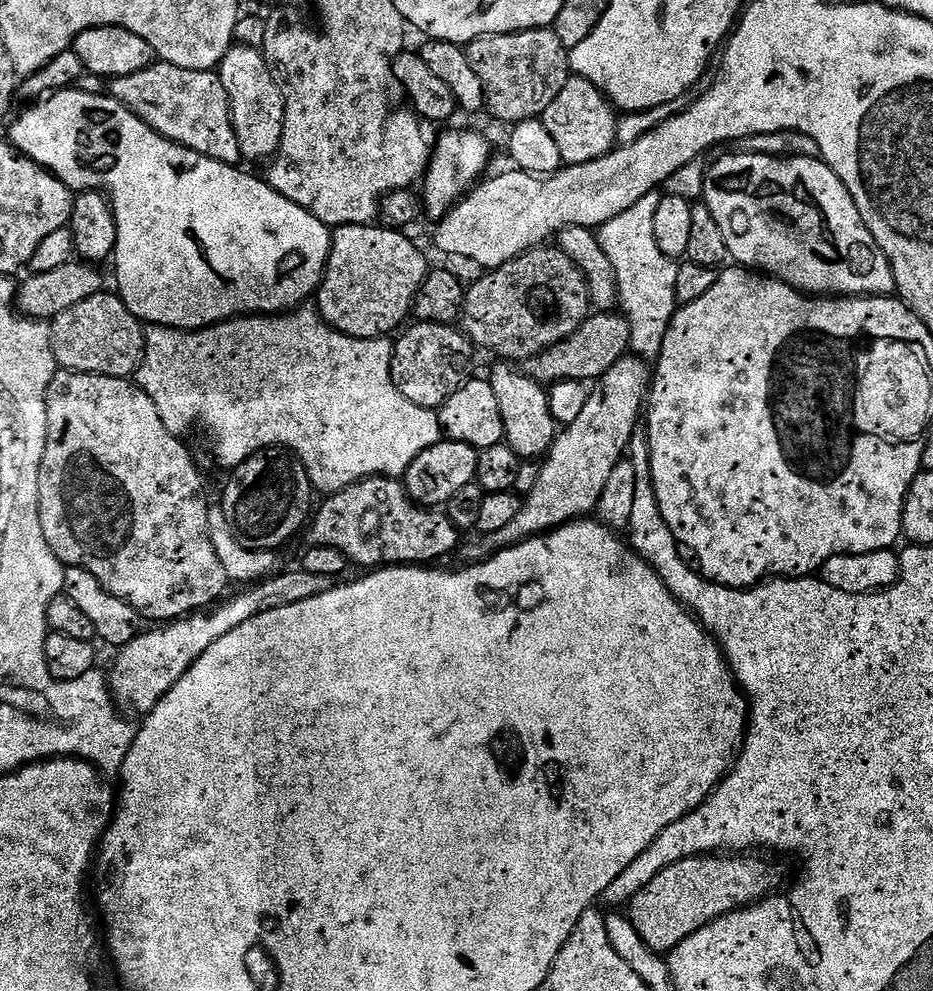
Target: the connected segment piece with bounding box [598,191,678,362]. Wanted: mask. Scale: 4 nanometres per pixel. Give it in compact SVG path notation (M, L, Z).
M659 191L638 198L626 214L610 218L598 229L598 239L610 266L616 275L616 299L619 311L630 326L630 352L645 362L654 362L660 357L662 342L666 342L666 330L676 317L678 305L674 286L678 283L677 261L666 258L654 242L654 214L658 211Z

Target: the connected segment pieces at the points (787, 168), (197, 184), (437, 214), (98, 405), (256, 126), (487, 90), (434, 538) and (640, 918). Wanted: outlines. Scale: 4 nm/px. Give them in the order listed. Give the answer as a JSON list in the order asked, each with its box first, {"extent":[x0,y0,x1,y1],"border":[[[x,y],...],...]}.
[{"extent":[702,150,896,298],"border":[[[739,150],[733,153],[707,165],[702,202],[714,214],[714,222],[718,222],[722,238],[726,238],[728,255],[737,265],[767,274],[816,298],[891,296],[896,292],[891,262],[878,242],[874,242],[874,234],[866,230],[858,206],[850,198],[850,190],[842,186],[842,178],[828,164],[814,157],[789,155],[785,158]]]},{"extent":[10,90,332,330],"border":[[[65,90],[51,93],[41,99],[33,108],[28,108],[12,124],[10,143],[17,152],[31,158],[36,164],[54,173],[73,193],[102,192],[112,206],[112,213],[118,226],[116,239],[116,285],[115,291],[121,300],[145,325],[162,328],[182,328],[195,330],[210,328],[213,324],[220,324],[223,320],[235,320],[237,316],[253,314],[283,314],[291,312],[303,305],[307,298],[315,297],[324,277],[324,267],[328,265],[328,254],[332,245],[332,232],[314,214],[302,210],[302,206],[294,206],[290,198],[282,198],[278,190],[268,185],[267,179],[251,176],[243,172],[243,167],[234,164],[224,164],[221,160],[206,158],[186,146],[174,143],[164,136],[158,135],[152,127],[140,119],[124,105],[112,99],[111,95],[95,96],[92,92],[76,92],[80,90]]]},{"extent":[422,132,492,221],"border":[[[448,132],[437,144],[435,141],[426,175],[422,180],[423,207],[428,216],[433,216],[433,221],[443,220],[453,205],[485,175],[484,167],[488,164],[488,155],[491,152],[492,148],[488,145],[487,138],[479,136],[476,132]]]},{"extent":[38,370,230,622],"border":[[[60,370],[50,382],[46,394],[46,417],[46,446],[41,473],[38,474],[38,503],[41,507],[42,534],[50,550],[54,550],[54,554],[60,559],[60,563],[70,568],[90,570],[90,574],[94,574],[94,578],[98,578],[98,582],[102,582],[102,586],[110,594],[114,594],[114,598],[130,602],[130,606],[134,606],[134,610],[138,610],[145,621],[171,622],[201,610],[211,609],[229,591],[227,588],[230,587],[230,581],[222,562],[218,562],[218,554],[214,554],[214,546],[210,542],[208,529],[210,501],[204,497],[204,480],[200,477],[187,446],[184,445],[185,441],[170,430],[166,430],[166,422],[162,422],[158,414],[158,406],[150,402],[150,394],[143,392],[139,383],[128,378],[98,376],[94,372]]]},{"extent":[218,43,284,161],"border":[[[237,43],[222,58],[218,75],[226,90],[234,134],[238,138],[241,157],[247,160],[271,161],[280,149],[284,129],[284,99],[276,76],[270,74],[266,58],[259,47],[247,48]]]},{"extent":[466,27,570,126],"border":[[[551,27],[486,34],[467,45],[466,51],[474,74],[482,81],[487,115],[507,126],[543,117],[550,102],[562,94],[562,86],[566,86],[570,78],[569,49],[558,42],[558,34]]]},{"extent":[307,476,462,570],"border":[[[372,476],[369,480],[359,480],[356,484],[346,486],[346,490],[331,493],[325,500],[328,501],[321,508],[319,505],[315,509],[307,529],[311,543],[338,550],[353,565],[361,564],[364,570],[379,570],[385,566],[428,566],[443,561],[440,560],[443,556],[461,547],[462,533],[454,526],[454,522],[450,522],[447,514],[415,504],[399,479]]]},{"extent":[627,854,780,954],"border":[[[697,854],[661,868],[654,878],[650,878],[650,882],[646,882],[646,886],[642,886],[642,890],[638,890],[638,894],[634,894],[632,900],[627,901],[627,918],[650,951],[655,954],[673,952],[678,942],[690,938],[690,934],[702,930],[702,926],[763,900],[773,890],[779,889],[776,888],[780,884],[779,870],[771,868],[760,856],[763,855]]]}]

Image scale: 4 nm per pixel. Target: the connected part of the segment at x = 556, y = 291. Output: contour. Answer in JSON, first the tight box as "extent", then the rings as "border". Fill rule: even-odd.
{"extent":[458,246,590,362],"border":[[[555,246],[532,248],[523,256],[515,256],[502,267],[485,271],[481,276],[484,276],[481,280],[467,285],[458,324],[477,349],[485,348],[500,356],[496,358],[501,361],[523,362],[545,352],[550,346],[561,344],[590,315],[588,280],[584,277],[584,271],[562,249]]]}

